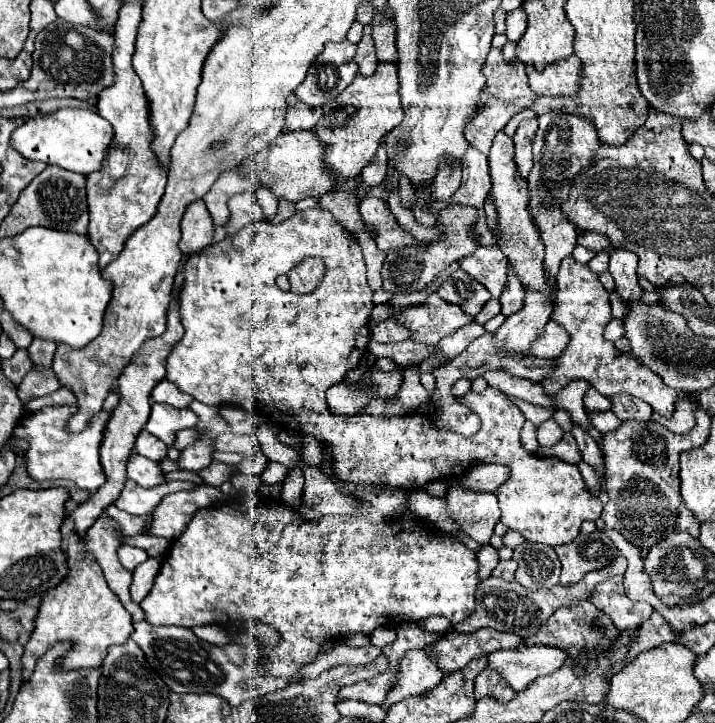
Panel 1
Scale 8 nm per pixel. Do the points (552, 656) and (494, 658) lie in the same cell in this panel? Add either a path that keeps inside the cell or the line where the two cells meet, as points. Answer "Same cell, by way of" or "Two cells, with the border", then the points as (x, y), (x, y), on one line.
Same cell, by way of (523, 656)

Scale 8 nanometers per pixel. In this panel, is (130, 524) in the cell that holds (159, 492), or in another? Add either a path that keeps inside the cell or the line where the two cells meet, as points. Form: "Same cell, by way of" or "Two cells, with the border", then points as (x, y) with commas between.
Two cells, with the border (115, 504), (119, 509), (121, 509), (121, 511), (126, 511), (127, 513), (132, 513), (133, 515), (143, 516), (151, 514)

